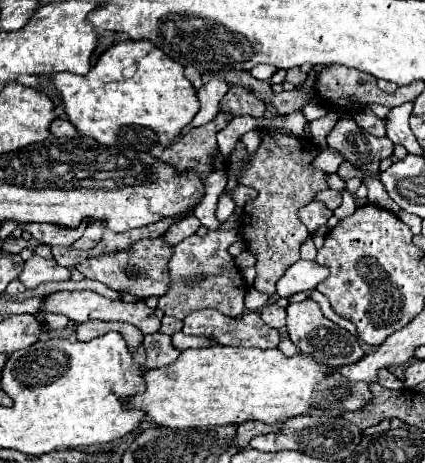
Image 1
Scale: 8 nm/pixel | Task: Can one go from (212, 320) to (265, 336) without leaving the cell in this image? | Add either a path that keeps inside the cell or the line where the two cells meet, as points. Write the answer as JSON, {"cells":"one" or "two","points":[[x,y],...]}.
{"cells":"one","points":[[239,333]]}

